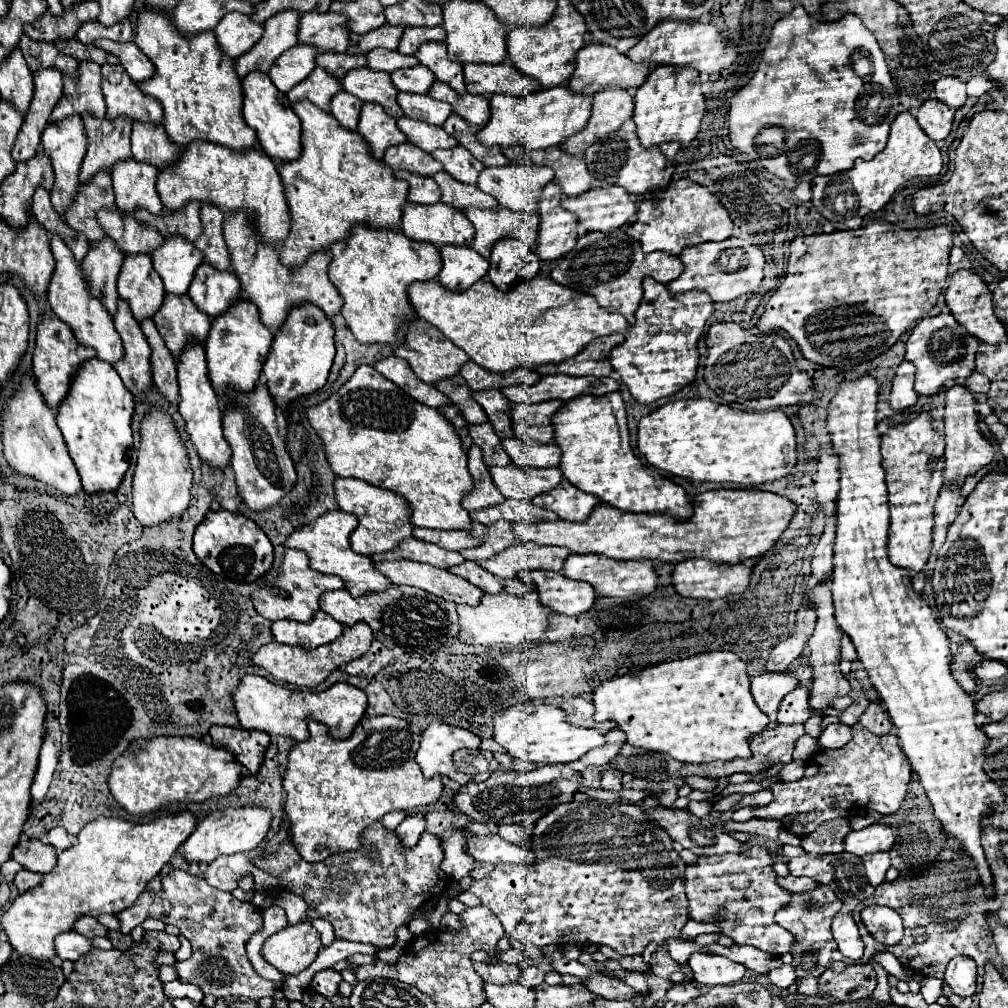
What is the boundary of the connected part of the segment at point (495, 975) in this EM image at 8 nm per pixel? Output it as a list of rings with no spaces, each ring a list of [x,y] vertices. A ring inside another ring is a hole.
[[[474,962],[474,970],[484,978],[484,982],[490,984],[508,984],[518,980],[520,976],[520,968],[516,964],[506,964],[506,962],[496,962],[496,964]]]

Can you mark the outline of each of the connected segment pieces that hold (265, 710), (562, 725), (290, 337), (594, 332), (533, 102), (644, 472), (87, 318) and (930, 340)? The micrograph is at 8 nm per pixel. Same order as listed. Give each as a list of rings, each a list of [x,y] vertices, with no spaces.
[[[244,676],[240,688],[232,694],[240,726],[246,730],[262,730],[270,736],[288,736],[296,742],[308,740],[308,720],[328,726],[334,740],[346,740],[366,714],[366,692],[352,684],[338,682],[324,692],[312,694],[302,690],[288,690],[268,682],[262,676]]]
[[[530,702],[516,704],[494,716],[494,740],[514,758],[534,764],[574,762],[588,750],[606,744],[604,734],[594,728],[578,728],[564,720],[564,710],[556,706],[534,706]]]
[[[312,304],[294,308],[294,312],[286,318],[286,324],[274,336],[270,356],[262,370],[266,378],[266,388],[274,398],[274,404],[284,414],[288,414],[288,406],[292,400],[308,396],[326,384],[334,352],[334,326],[322,316],[322,310],[314,308]]]
[[[534,276],[508,292],[494,288],[486,278],[464,292],[440,288],[438,280],[414,282],[408,288],[408,298],[418,318],[434,324],[478,366],[500,374],[518,366],[536,370],[544,364],[570,360],[588,342],[630,328],[624,316],[606,312],[596,304],[594,296],[572,292],[544,276]]]
[[[566,86],[548,88],[534,92],[530,96],[494,96],[490,100],[490,120],[476,132],[476,140],[484,146],[514,146],[524,144],[530,150],[550,148],[562,144],[566,138],[578,134],[588,118],[592,108],[592,96],[582,96],[570,92]]]
[[[620,392],[610,396],[582,396],[564,404],[554,416],[554,442],[562,450],[560,470],[564,478],[582,492],[598,496],[602,502],[634,514],[664,514],[676,520],[688,520],[692,504],[682,486],[664,478],[658,470],[644,466],[632,452],[626,410]]]
[[[52,240],[52,254],[56,258],[56,270],[54,270],[54,276],[48,286],[48,304],[50,304],[52,312],[64,324],[68,324],[72,328],[78,344],[92,346],[96,350],[98,360],[116,364],[118,360],[122,360],[124,348],[122,348],[122,342],[114,328],[112,318],[108,316],[106,308],[86,292],[86,284],[82,284],[84,276],[80,272],[80,266],[74,264],[74,256],[70,256],[70,250],[66,248],[66,244],[62,244],[62,240]]]
[[[938,314],[922,318],[910,332],[906,342],[906,360],[916,366],[916,392],[918,394],[936,394],[950,380],[964,380],[974,370],[978,340],[962,328],[952,314]]]

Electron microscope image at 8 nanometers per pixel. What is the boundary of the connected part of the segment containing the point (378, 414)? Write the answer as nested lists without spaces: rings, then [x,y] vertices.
[[[360,366],[336,394],[332,394],[326,402],[308,408],[306,416],[312,428],[324,440],[326,456],[336,476],[358,478],[372,486],[386,488],[404,496],[412,506],[410,522],[414,526],[438,530],[472,528],[472,518],[468,510],[462,508],[462,498],[472,492],[474,478],[470,478],[466,452],[462,450],[458,434],[454,432],[452,424],[440,416],[438,410],[420,404],[394,382],[378,374],[372,366]]]

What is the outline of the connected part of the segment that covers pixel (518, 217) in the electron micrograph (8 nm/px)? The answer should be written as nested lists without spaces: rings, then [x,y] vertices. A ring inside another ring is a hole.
[[[502,206],[492,210],[466,208],[464,214],[474,224],[474,230],[476,230],[472,248],[484,258],[490,256],[492,246],[502,238],[518,238],[530,248],[536,244],[538,214],[512,212]]]

